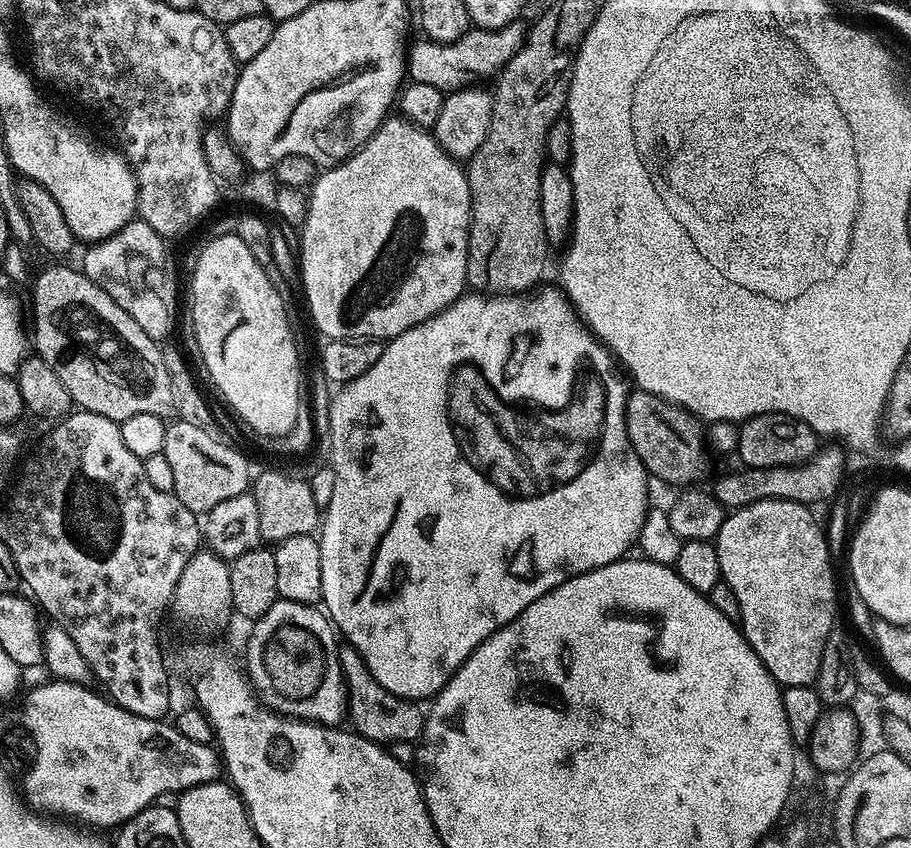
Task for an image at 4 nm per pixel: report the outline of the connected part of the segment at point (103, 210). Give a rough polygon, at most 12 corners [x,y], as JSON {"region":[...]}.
{"region":[[64,120],[12,124],[9,162],[77,241],[136,216],[136,180]]}

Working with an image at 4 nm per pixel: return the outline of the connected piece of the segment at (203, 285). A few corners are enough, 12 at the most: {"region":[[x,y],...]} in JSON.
{"region":[[235,234],[192,272],[192,332],[260,436],[298,418],[285,297]]}

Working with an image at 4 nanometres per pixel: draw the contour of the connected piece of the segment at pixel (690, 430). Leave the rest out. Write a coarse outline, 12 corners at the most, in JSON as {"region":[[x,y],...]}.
{"region":[[636,390],[624,417],[649,477],[695,485],[708,468],[692,412]]}

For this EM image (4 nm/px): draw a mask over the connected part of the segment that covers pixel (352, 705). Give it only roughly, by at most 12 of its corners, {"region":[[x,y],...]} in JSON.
{"region":[[357,648],[339,649],[351,727],[419,741],[425,709],[382,687]]}

